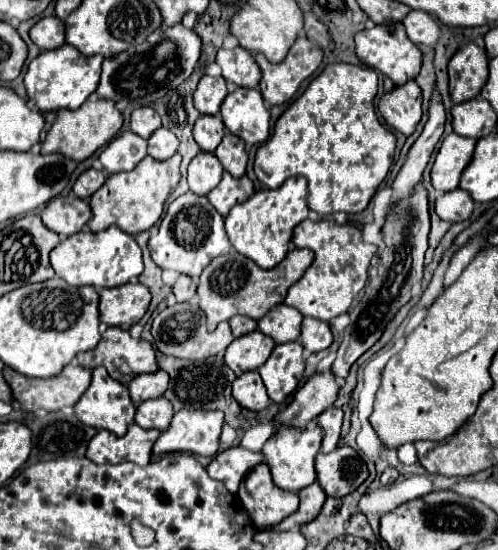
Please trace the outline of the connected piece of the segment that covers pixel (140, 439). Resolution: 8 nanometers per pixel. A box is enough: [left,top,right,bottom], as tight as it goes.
[87,422,159,466]

